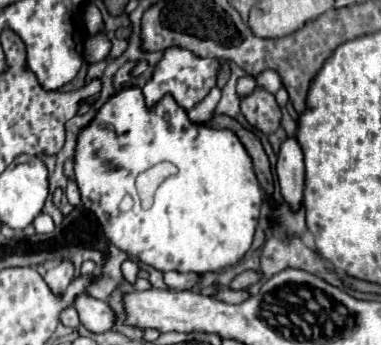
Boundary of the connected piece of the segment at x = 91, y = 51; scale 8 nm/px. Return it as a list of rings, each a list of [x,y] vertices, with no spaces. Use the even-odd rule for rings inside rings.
[[[104,33],[92,35],[86,41],[86,47],[84,47],[84,59],[88,63],[98,63],[98,61],[102,61],[102,59],[108,57],[110,47],[112,47],[112,43],[110,43],[110,39]]]

